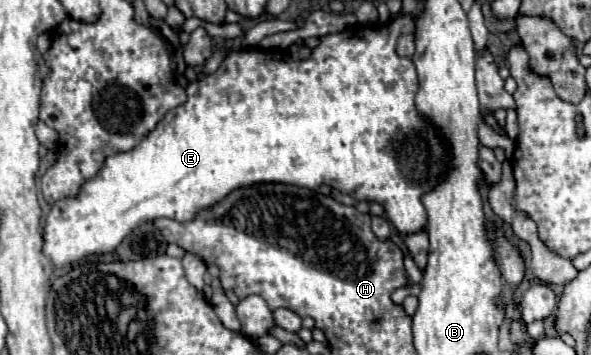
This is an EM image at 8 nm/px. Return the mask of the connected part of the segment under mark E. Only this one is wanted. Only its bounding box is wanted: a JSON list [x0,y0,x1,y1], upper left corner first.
[43,16,449,268]

